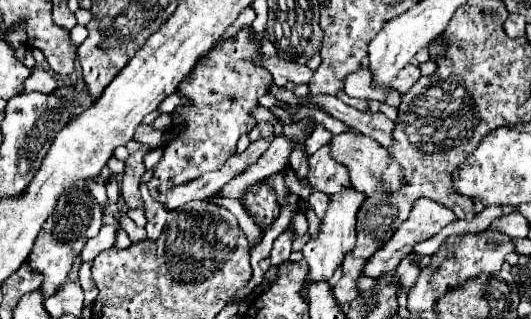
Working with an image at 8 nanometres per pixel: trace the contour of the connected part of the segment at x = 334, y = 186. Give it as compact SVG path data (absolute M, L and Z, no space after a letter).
M328 145L320 147L314 155L308 157L306 179L316 191L322 191L322 193L328 193L328 195L342 191L350 183L348 169L344 165L332 161Z

